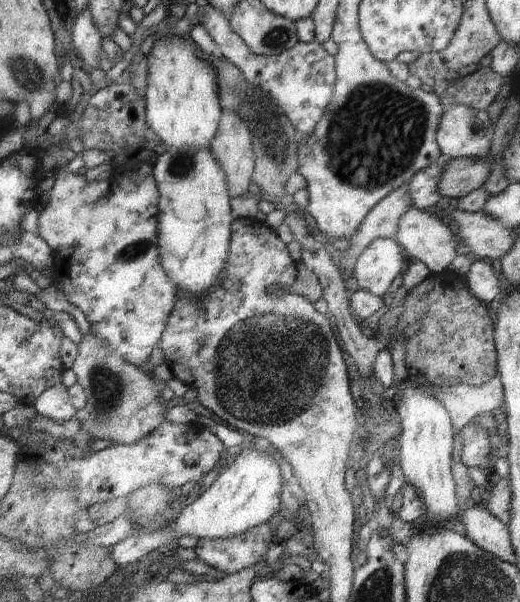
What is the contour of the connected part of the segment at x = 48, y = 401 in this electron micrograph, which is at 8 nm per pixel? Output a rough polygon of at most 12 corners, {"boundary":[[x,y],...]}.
{"boundary":[[63,384],[33,404],[38,414],[59,423],[77,417]]}

